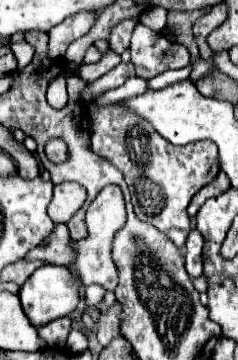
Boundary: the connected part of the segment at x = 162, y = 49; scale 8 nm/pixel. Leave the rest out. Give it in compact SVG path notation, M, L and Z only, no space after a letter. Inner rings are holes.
M138 23L132 33L130 53L136 75L142 79L152 79L168 69L182 69L190 65L190 53L184 45L168 41L162 33L156 33L142 23Z

